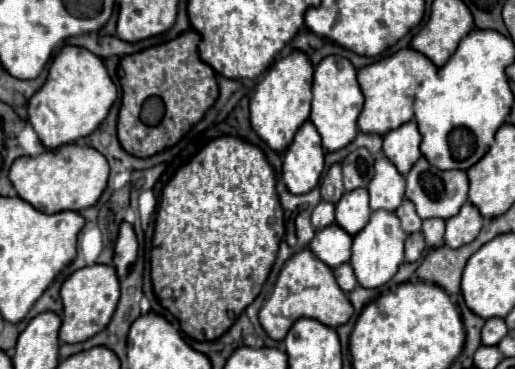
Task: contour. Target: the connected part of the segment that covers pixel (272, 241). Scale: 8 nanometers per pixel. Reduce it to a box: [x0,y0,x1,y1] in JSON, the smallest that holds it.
[150,137,284,341]

